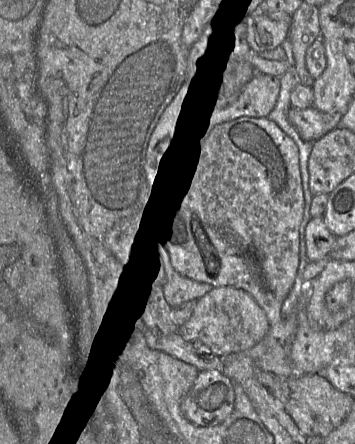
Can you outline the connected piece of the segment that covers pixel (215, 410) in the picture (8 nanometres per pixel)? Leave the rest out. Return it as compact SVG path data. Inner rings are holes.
M203 370L182 398L181 410L195 425L214 426L231 415L234 402L234 381L223 372Z

